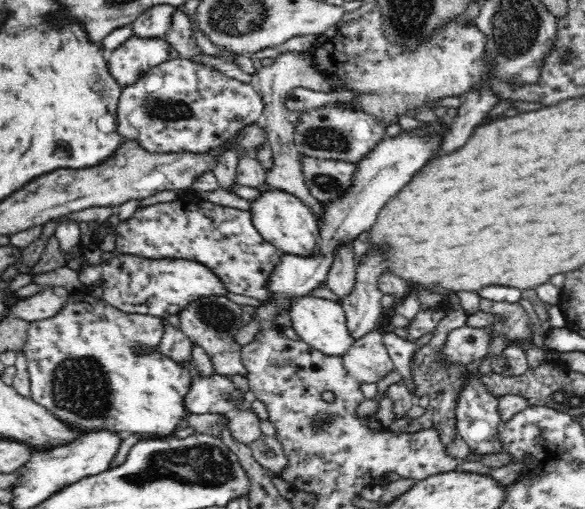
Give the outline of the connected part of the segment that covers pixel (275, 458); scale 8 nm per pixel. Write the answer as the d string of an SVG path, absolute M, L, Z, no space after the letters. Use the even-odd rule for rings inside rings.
M262 434L247 446L250 461L257 461L264 469L271 472L275 480L283 476L285 468L289 466L289 461L279 439Z

